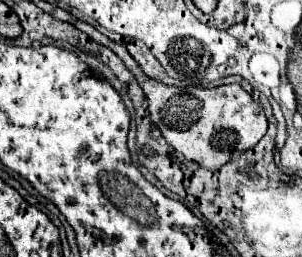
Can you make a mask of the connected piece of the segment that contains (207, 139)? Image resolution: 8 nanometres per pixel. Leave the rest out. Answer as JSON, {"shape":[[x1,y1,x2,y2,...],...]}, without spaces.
{"shape":[[75,21,75,27,87,33,91,39,95,39,99,45,109,47,125,63,125,67,135,75,139,87,147,97,149,103,147,111,151,121,159,127,163,139,175,151,179,151,187,161,199,163,201,167,215,171,225,163,229,163,239,153,255,147,259,139,267,133,267,119,263,107,241,85,221,85,215,89,181,89,157,83,155,79,149,79,141,71,137,61,127,53,123,45,113,43,103,33,93,29,89,23]]}

